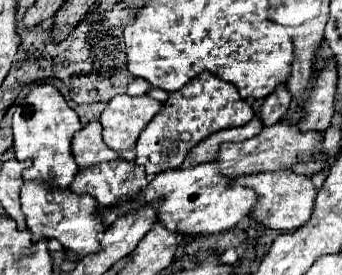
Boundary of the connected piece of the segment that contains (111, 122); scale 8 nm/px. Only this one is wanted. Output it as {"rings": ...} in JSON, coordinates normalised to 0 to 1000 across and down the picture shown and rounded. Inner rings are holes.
{"rings":[[[339,345],[316,389],[298,404],[292,447],[304,462],[304,520],[345,549],[345,564],[368,585],[392,585],[398,571],[398,513],[415,469],[444,440],[444,425],[474,396],[474,375],[415,345]]]}

